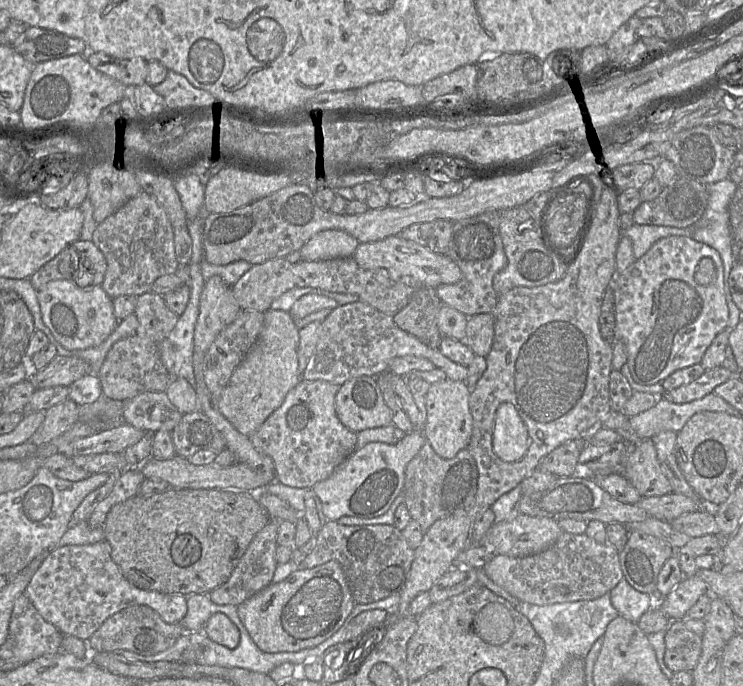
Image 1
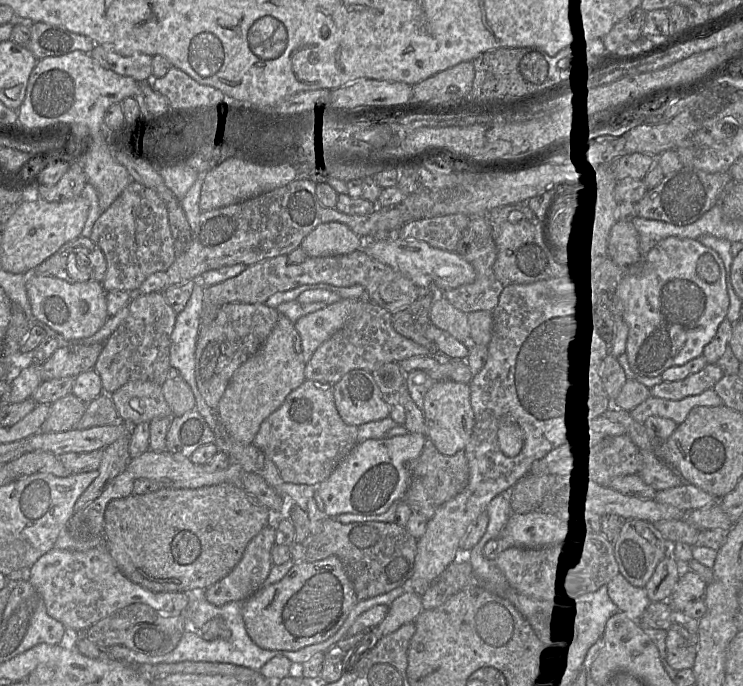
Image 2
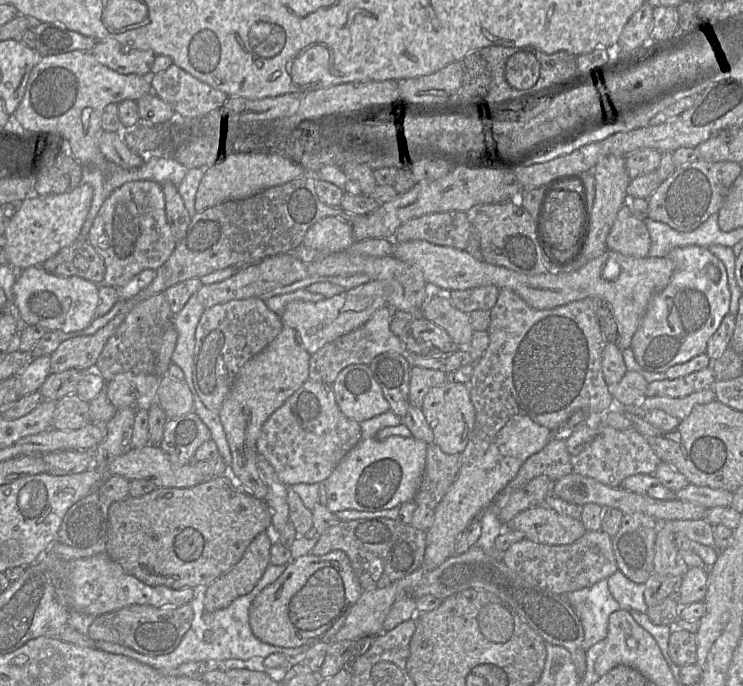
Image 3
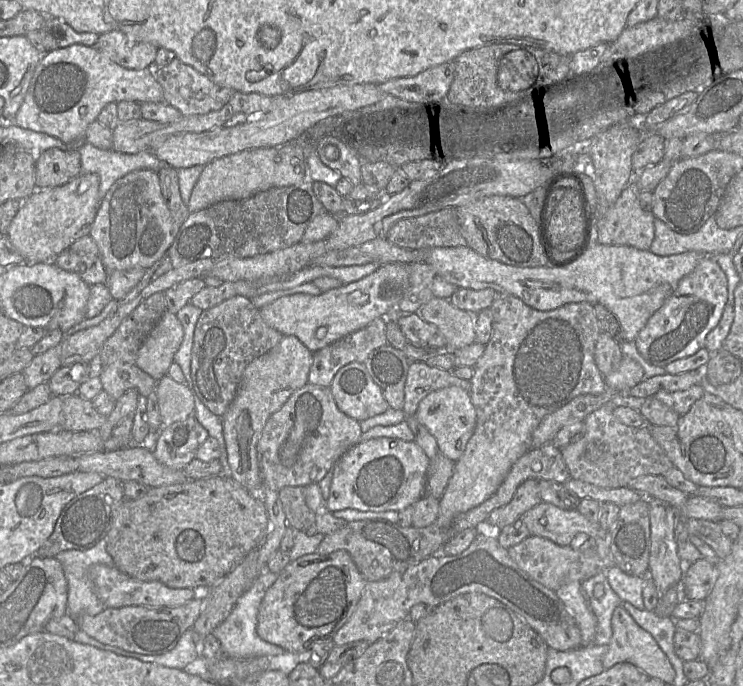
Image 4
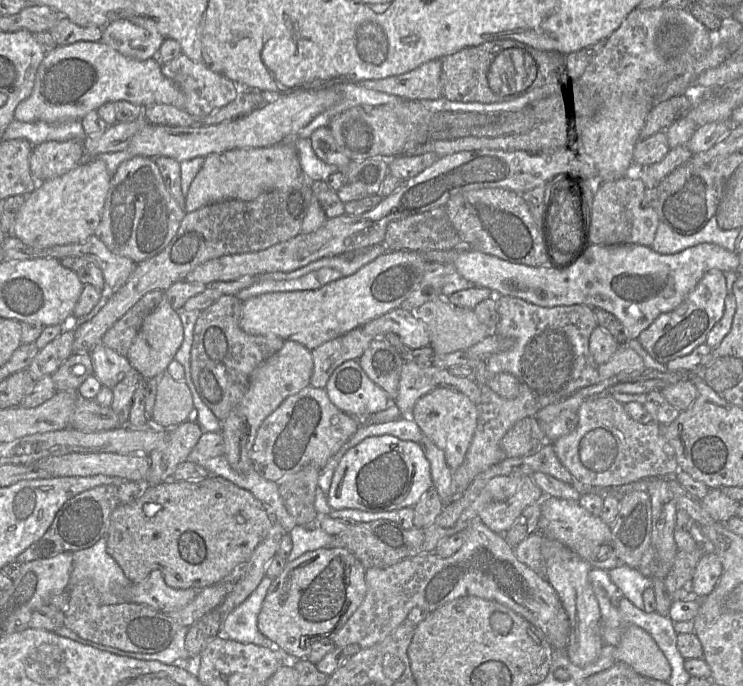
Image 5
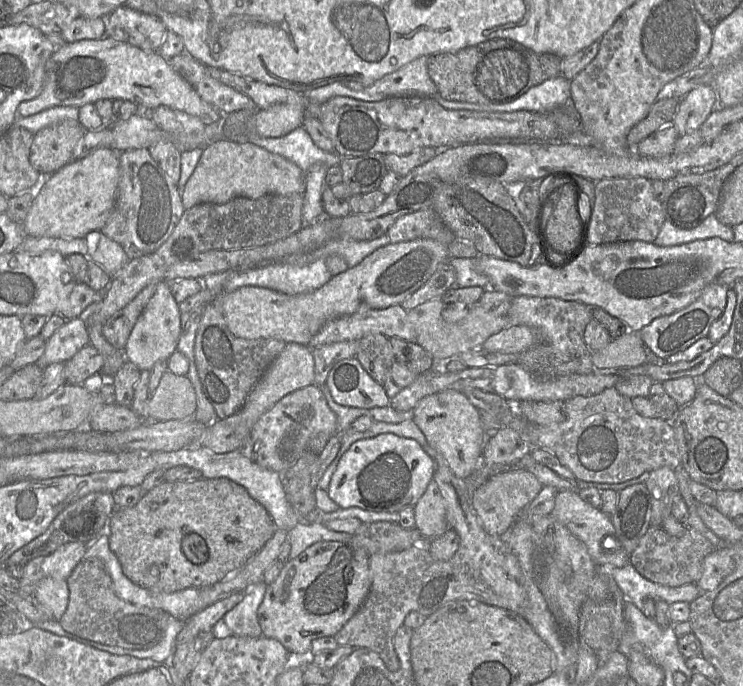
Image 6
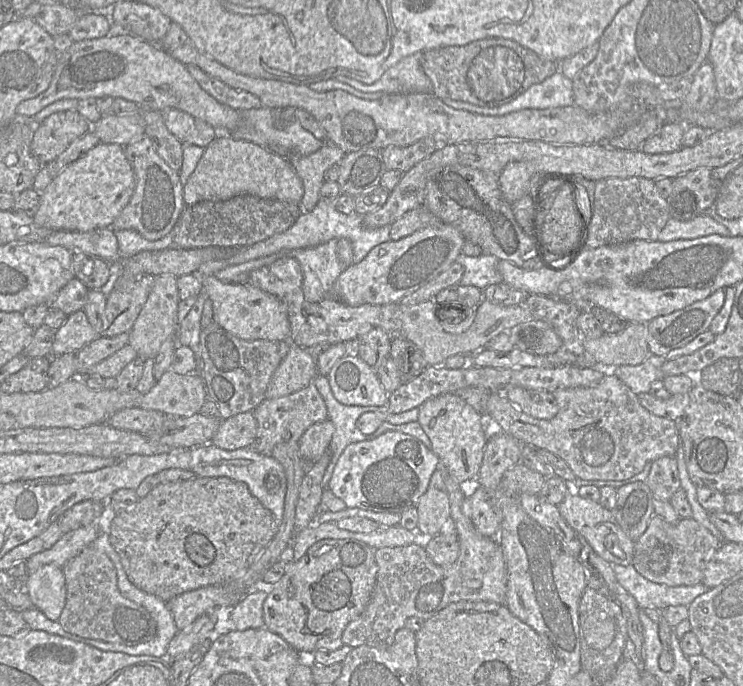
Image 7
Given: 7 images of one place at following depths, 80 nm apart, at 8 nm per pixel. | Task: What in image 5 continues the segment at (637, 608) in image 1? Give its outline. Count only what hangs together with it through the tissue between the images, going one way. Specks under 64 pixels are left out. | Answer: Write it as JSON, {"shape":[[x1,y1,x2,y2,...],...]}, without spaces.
{"shape":[[620,565,607,571,620,595,631,601,638,609,644,610,643,592,653,587,651,578,645,577,637,568]]}

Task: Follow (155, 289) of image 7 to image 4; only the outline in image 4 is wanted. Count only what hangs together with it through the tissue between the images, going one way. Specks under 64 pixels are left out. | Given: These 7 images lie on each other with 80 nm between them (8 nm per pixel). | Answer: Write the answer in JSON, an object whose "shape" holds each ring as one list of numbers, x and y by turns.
{"shape":[[166,310,141,345,136,365,156,381,167,374,184,337,176,314]]}

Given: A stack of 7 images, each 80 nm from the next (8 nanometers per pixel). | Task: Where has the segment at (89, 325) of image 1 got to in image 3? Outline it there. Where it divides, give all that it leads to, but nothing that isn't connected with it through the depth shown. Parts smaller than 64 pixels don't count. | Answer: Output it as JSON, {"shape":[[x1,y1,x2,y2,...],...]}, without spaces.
{"shape":[[32,266,18,271,13,286,14,304,24,325,40,325,47,331,61,330,64,333,76,332,87,328,95,319,99,303,99,286,78,276,59,277,46,272,42,266]]}

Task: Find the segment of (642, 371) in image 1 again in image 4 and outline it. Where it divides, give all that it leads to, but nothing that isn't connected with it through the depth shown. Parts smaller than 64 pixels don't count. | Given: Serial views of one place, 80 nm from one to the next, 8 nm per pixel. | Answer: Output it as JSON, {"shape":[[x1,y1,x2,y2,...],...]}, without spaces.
{"shape":[[704,256,695,269,679,281,676,290,636,336,634,342,641,356,650,364,664,368,705,347,706,336,719,323,727,303,727,284,717,261,712,256]]}

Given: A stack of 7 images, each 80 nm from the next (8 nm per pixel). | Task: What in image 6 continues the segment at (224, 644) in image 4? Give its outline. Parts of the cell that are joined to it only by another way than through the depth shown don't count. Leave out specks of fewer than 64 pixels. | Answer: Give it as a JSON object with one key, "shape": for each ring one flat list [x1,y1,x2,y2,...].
{"shape":[[261,580,245,589,241,601,223,616,232,635,252,638,263,636,257,610,264,598,266,588,267,584]]}

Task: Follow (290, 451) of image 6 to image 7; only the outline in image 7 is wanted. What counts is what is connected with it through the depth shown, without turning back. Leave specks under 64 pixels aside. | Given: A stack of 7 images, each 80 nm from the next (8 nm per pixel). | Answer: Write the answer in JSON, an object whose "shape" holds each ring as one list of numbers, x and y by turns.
{"shape":[[313,382,289,395,264,399,253,410,253,414,257,422,257,433,250,448,263,455,271,455,273,448,277,444,289,440,299,441,303,433,311,425,328,419,328,411,324,400]]}

